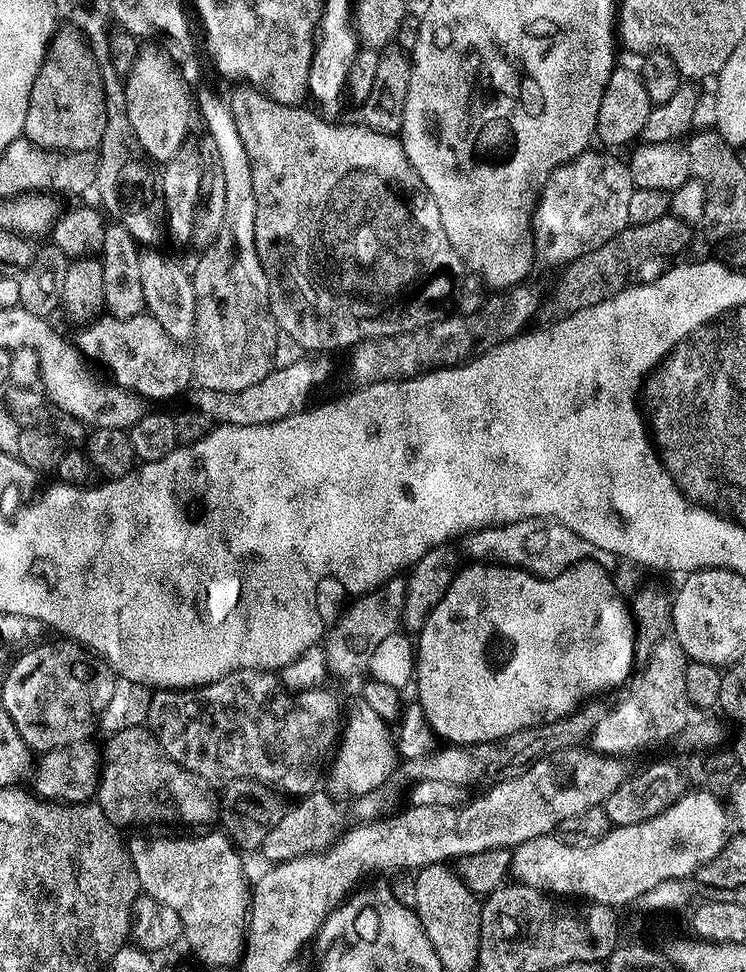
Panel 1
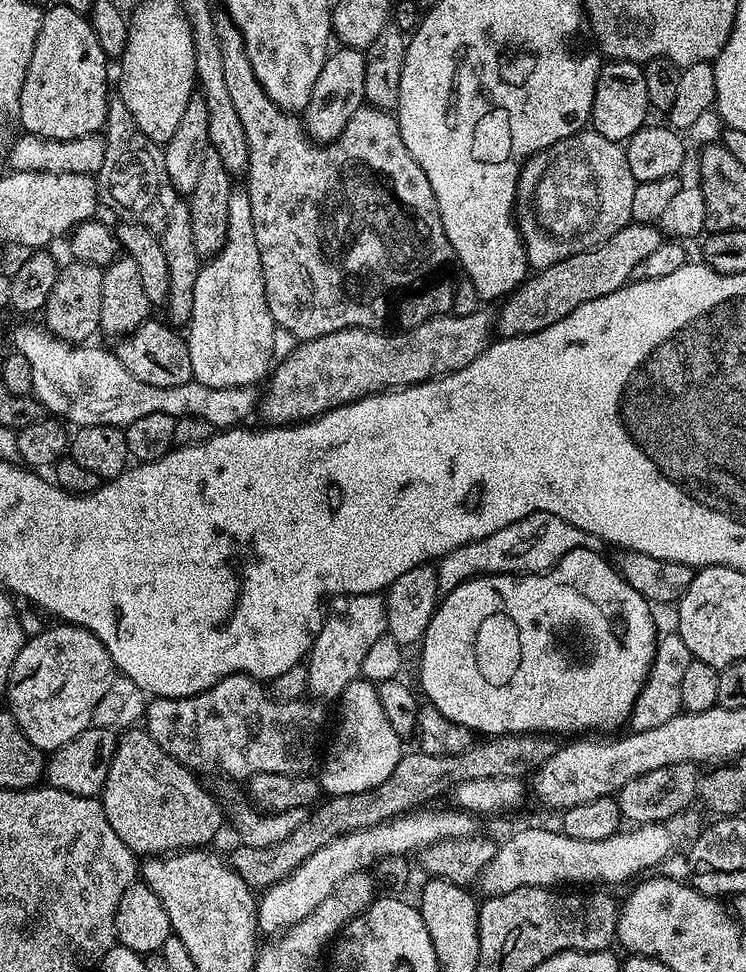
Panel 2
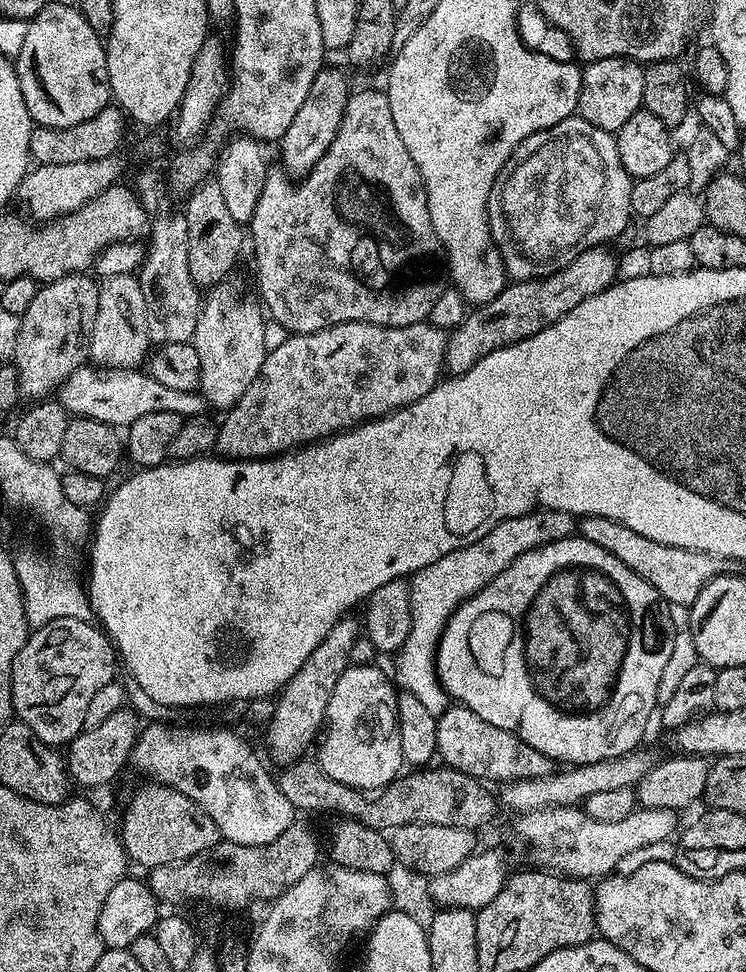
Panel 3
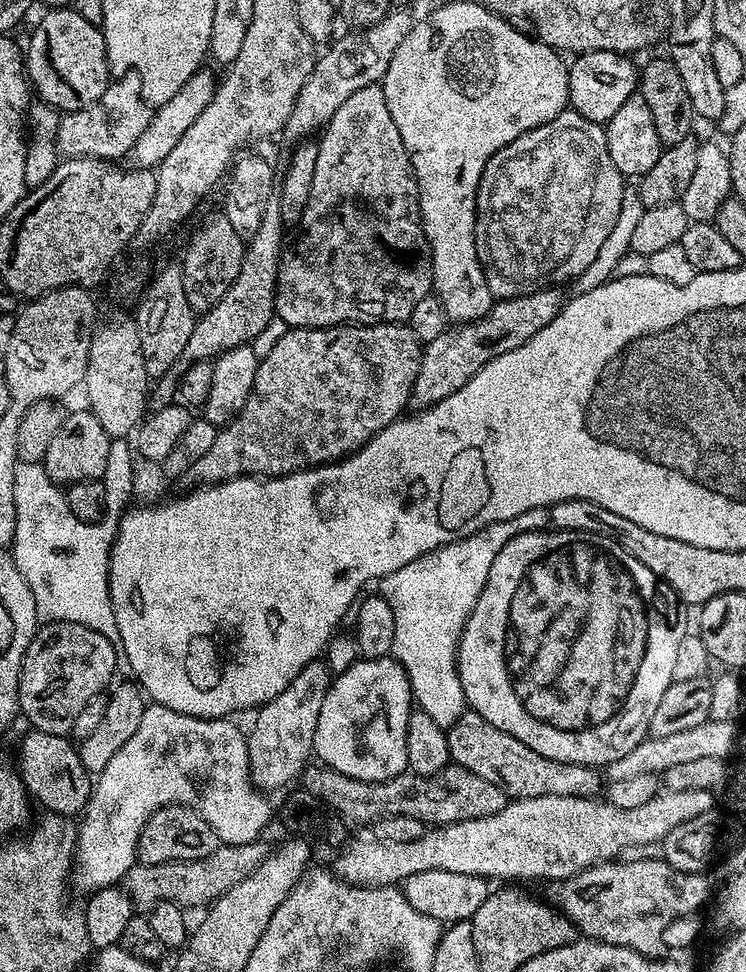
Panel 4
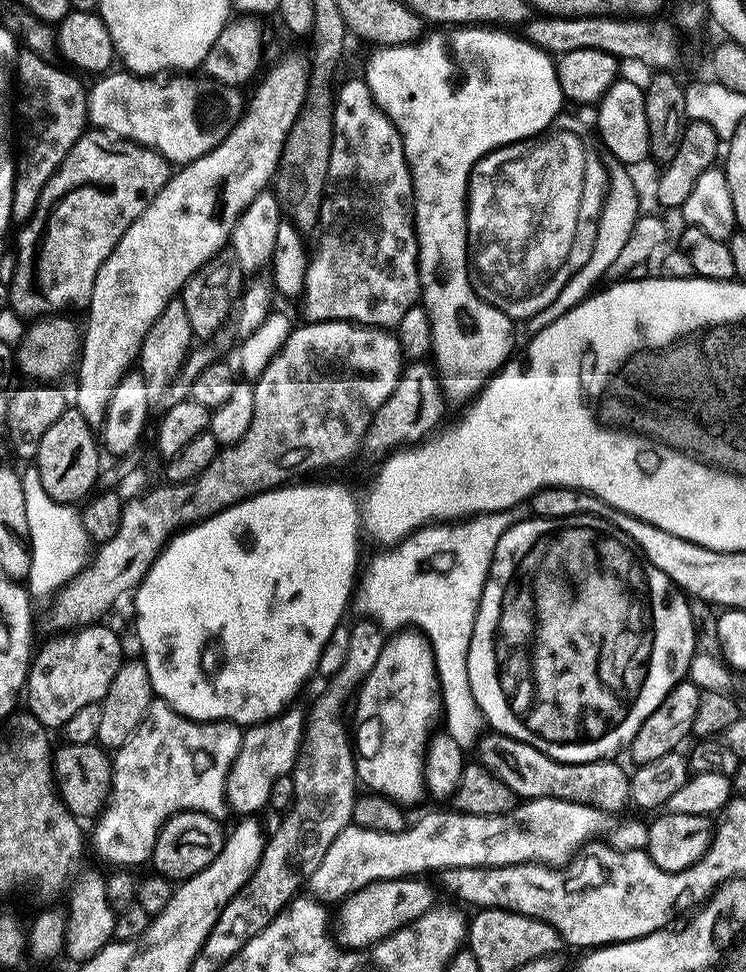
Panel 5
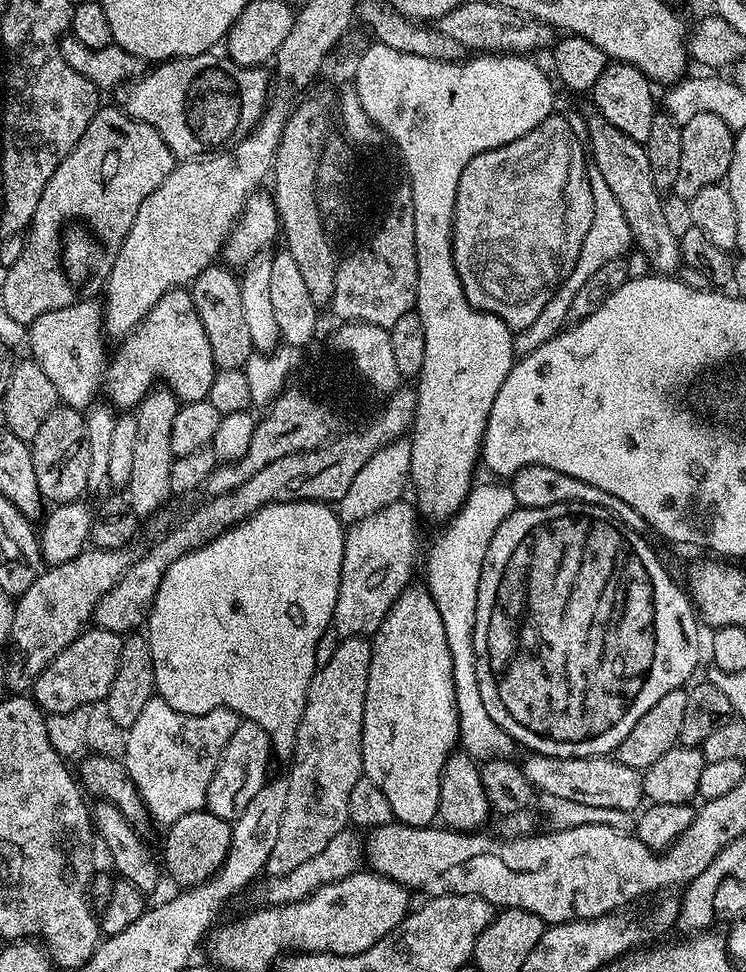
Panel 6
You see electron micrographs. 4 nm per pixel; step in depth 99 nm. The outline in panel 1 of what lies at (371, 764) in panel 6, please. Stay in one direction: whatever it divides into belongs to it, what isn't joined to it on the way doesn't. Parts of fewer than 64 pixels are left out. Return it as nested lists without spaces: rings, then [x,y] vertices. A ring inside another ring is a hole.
[[[357,702],[352,709],[347,709],[346,715],[342,720],[342,731],[336,745],[335,753],[330,761],[330,767],[326,772],[326,792],[333,798],[348,796],[355,798],[365,796],[374,790],[384,787],[392,778],[392,771],[398,763],[398,748],[394,743],[394,732],[390,729],[389,721],[378,718],[378,714],[373,707],[363,702]]]

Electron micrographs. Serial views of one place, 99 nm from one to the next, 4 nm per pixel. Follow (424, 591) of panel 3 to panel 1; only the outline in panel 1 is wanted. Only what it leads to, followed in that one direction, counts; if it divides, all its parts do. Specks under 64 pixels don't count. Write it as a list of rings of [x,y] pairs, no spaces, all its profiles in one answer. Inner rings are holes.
[[[542,516],[500,524],[496,528],[479,528],[463,537],[462,544],[469,561],[506,564],[510,568],[523,568],[533,576],[545,578],[556,576],[572,565],[579,564],[582,560],[592,560],[593,557],[595,563],[605,570],[611,569],[611,564],[614,564],[614,557],[610,553],[598,551],[593,544],[586,542],[566,526]]]

